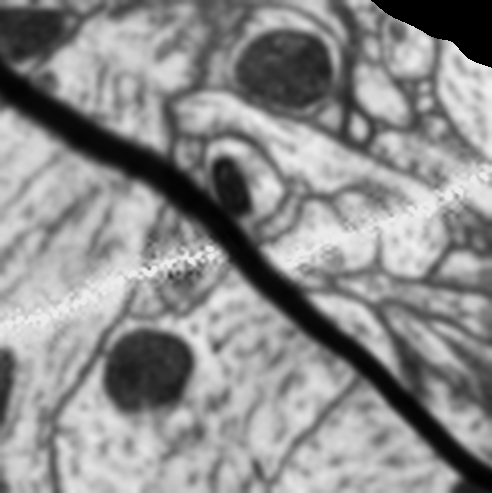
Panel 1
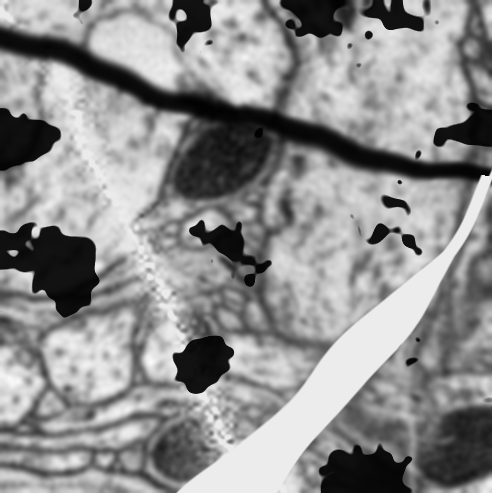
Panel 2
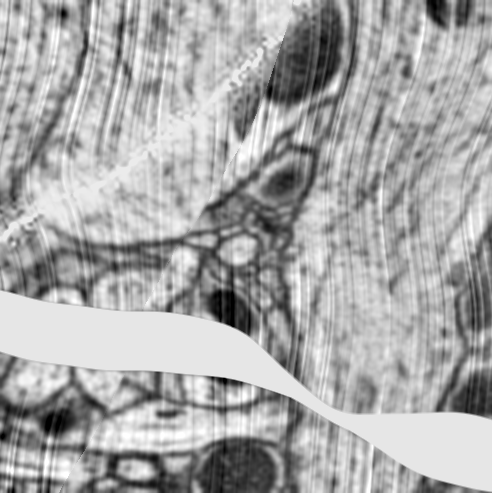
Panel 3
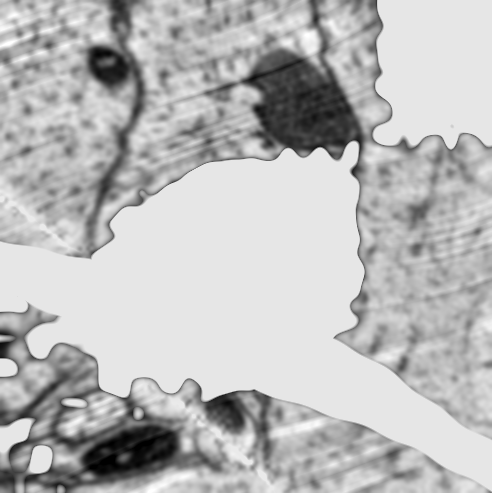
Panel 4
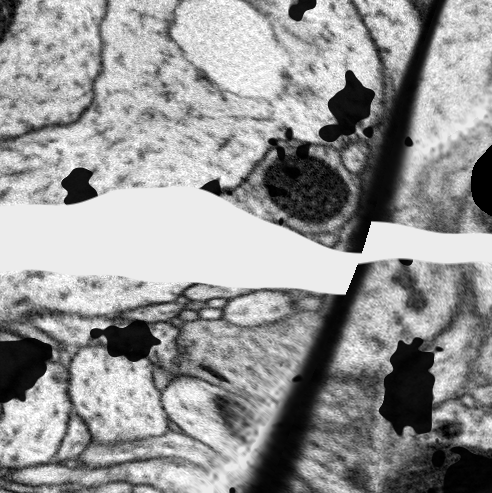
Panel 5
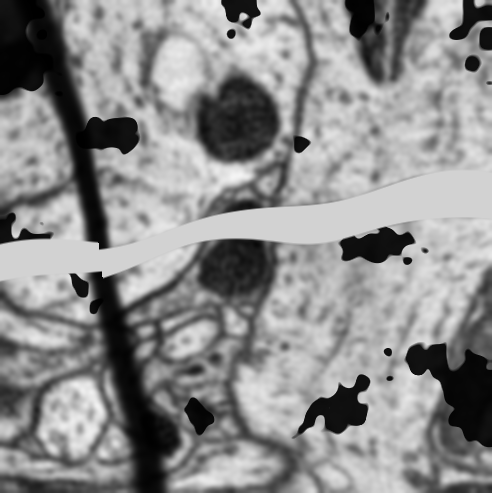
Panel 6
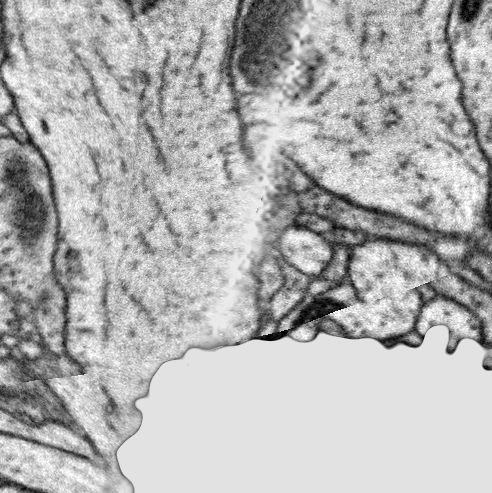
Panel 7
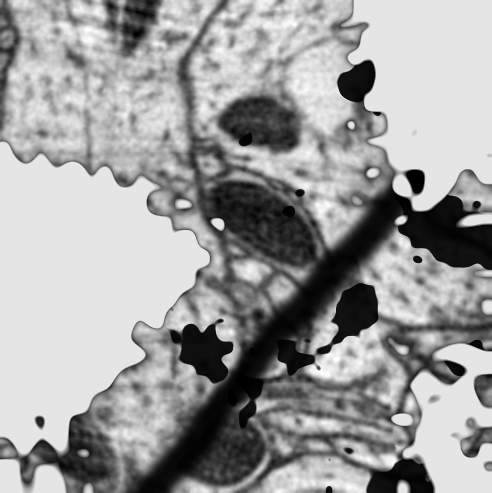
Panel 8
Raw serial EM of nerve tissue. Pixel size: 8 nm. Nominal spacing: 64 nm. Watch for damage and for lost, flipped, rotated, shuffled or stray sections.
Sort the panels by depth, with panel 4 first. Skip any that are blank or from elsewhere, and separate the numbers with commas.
4, 7, 3, 1, 6, 8, 2, 5

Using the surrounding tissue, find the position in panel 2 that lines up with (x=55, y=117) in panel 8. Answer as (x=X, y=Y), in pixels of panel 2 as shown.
(x=425, y=129)

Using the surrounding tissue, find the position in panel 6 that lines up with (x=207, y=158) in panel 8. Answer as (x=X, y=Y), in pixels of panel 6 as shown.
(x=276, y=174)

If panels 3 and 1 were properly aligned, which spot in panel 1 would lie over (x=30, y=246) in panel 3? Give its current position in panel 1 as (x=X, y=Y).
(x=400, y=316)

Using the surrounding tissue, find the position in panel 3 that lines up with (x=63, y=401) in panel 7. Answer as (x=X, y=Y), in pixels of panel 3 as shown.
(x=444, y=402)

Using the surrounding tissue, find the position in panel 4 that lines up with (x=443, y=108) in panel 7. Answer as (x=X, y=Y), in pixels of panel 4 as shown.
(x=150, y=153)

